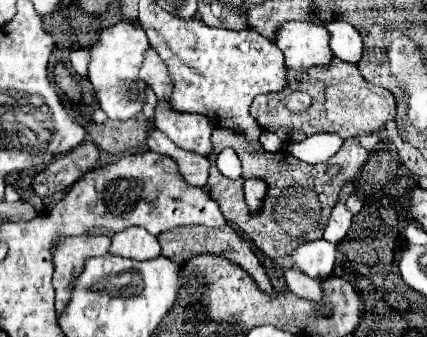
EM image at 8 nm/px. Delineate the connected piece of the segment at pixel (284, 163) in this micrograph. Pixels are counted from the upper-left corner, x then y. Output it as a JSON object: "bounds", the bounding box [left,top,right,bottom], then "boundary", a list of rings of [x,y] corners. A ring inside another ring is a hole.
{"bounds":[207,128,369,260],"boundary":[[[215,128],[211,134],[211,144],[213,144],[213,150],[207,156],[207,160],[211,164],[209,178],[207,178],[211,198],[219,202],[223,216],[229,222],[237,224],[239,230],[243,230],[255,242],[255,246],[273,260],[283,258],[287,252],[291,252],[291,248],[295,248],[295,244],[323,238],[323,228],[339,198],[339,190],[345,186],[345,182],[349,182],[357,176],[357,172],[363,168],[363,164],[367,162],[367,156],[369,156],[369,152],[365,148],[361,148],[359,140],[351,138],[351,140],[345,140],[343,146],[339,148],[339,152],[335,156],[331,156],[327,162],[307,164],[285,150],[271,154],[271,152],[263,150],[261,144],[247,144],[247,140],[243,140],[243,136],[235,136],[235,132],[227,132],[227,128]],[[223,148],[233,148],[237,152],[237,156],[241,160],[241,168],[243,168],[239,180],[229,180],[217,170],[215,158]],[[329,166],[339,166],[339,172],[329,174],[327,172]],[[247,178],[265,178],[265,184],[267,184],[265,204],[263,204],[261,212],[257,212],[257,214],[251,214],[245,204],[243,182]]]}

